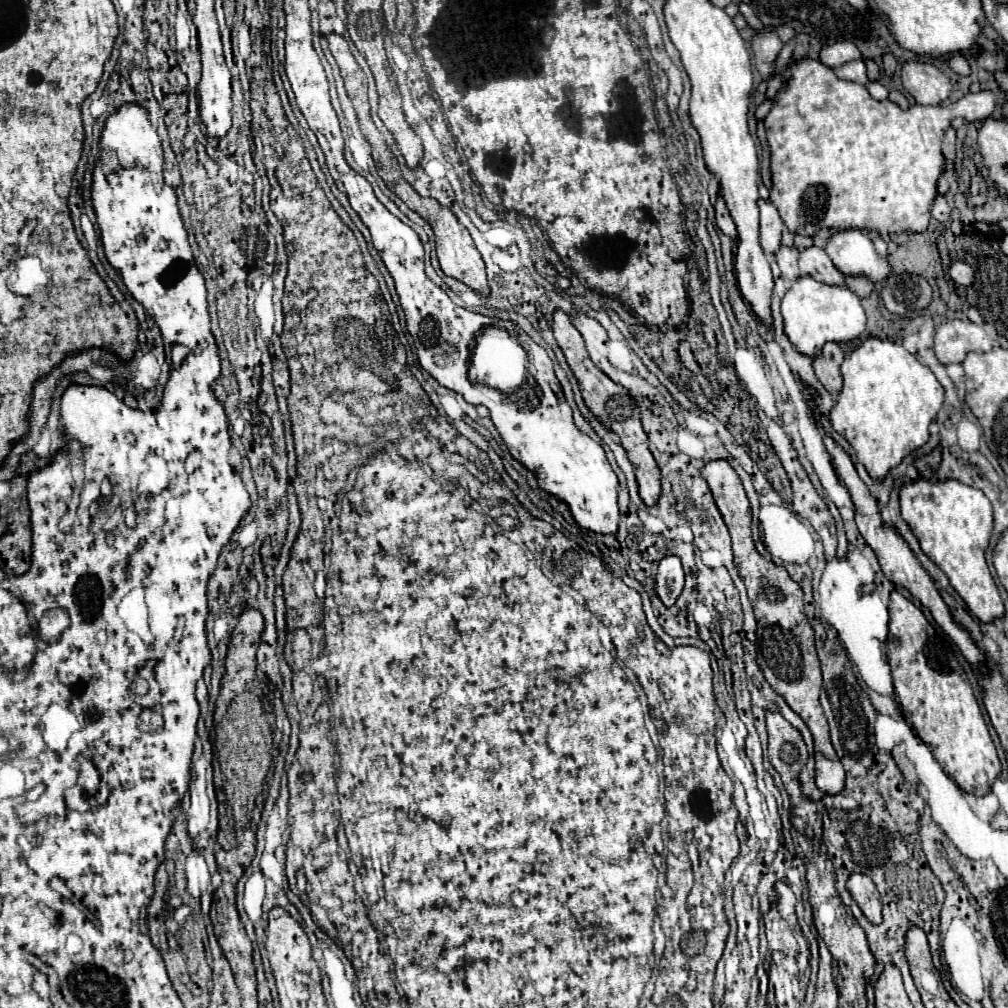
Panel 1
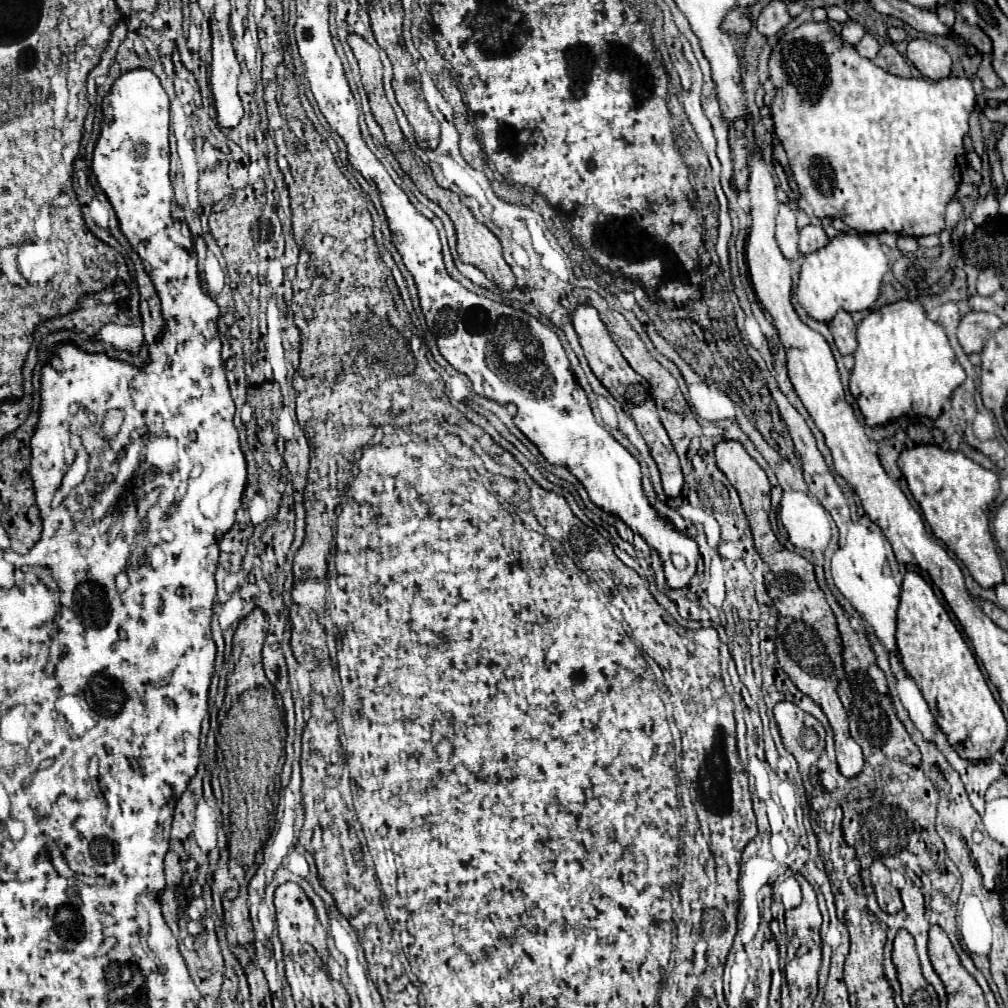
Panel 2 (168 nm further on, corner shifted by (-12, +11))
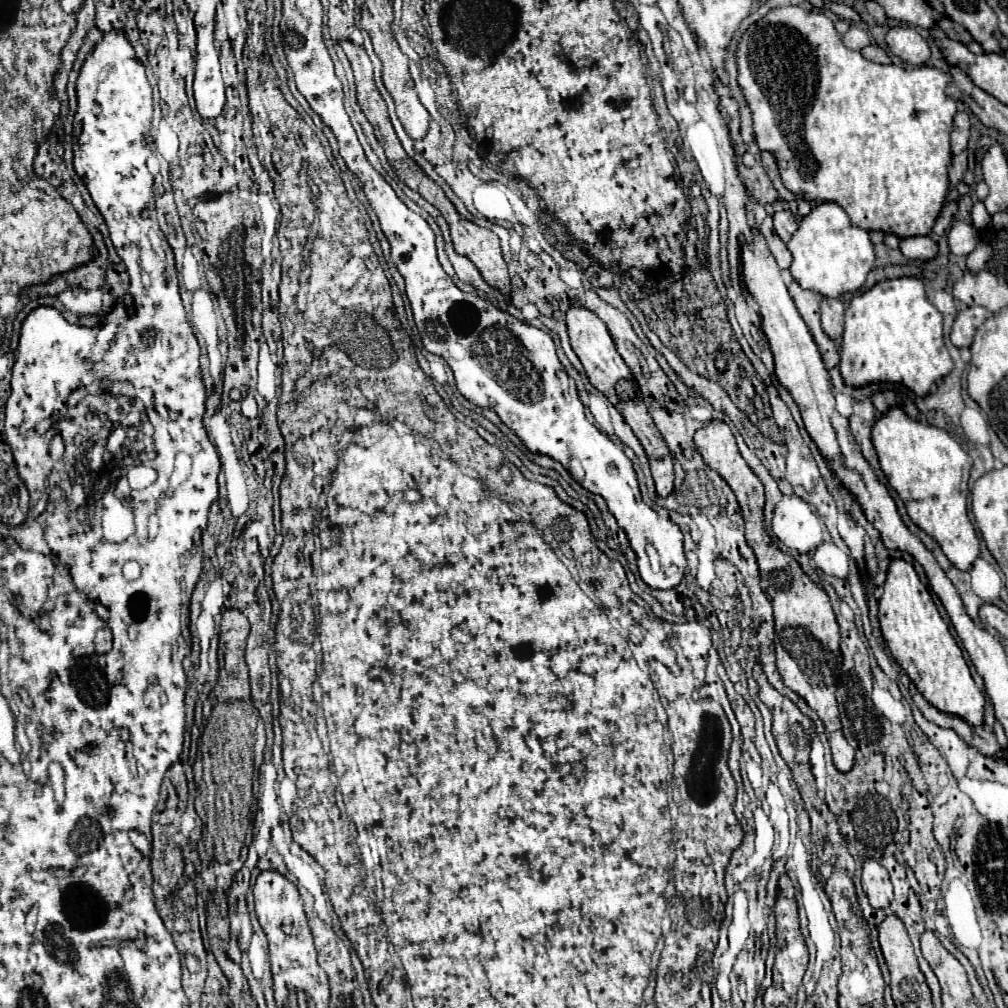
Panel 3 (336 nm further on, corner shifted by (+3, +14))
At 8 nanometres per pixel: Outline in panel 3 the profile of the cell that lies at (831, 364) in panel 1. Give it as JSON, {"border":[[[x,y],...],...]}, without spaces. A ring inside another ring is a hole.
{"border":[[[823,296],[821,300],[821,326],[831,338],[839,338],[843,334],[843,314],[845,304],[839,298]]]}

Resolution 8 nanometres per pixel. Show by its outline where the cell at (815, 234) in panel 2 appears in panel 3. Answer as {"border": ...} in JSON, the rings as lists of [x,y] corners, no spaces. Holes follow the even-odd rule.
{"border":[[[777,210],[773,214],[773,222],[775,222],[775,232],[779,234],[779,238],[783,242],[789,242],[789,238],[795,234],[795,230],[799,228],[799,216],[795,216],[789,210]]]}

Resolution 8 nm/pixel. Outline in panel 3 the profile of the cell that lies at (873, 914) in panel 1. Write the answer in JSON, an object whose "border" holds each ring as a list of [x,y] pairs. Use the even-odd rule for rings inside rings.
{"border":[[[865,860],[861,884],[873,908],[887,908],[889,902],[893,900],[893,886],[891,886],[889,874],[879,862]]]}

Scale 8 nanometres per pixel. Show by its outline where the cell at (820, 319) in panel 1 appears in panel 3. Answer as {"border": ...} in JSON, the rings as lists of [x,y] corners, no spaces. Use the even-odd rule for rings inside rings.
{"border":[[[821,202],[805,218],[801,218],[797,232],[787,242],[787,248],[793,254],[789,270],[801,288],[815,290],[821,296],[831,298],[859,290],[865,284],[875,258],[867,230],[853,226],[847,212],[833,202]]]}

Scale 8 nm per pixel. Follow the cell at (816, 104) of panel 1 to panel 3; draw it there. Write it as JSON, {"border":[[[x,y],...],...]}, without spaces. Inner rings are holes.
{"border":[[[783,6],[769,10],[759,22],[749,26],[739,40],[737,48],[737,84],[743,90],[745,102],[753,116],[753,130],[757,132],[757,146],[771,152],[779,164],[779,172],[787,190],[803,200],[815,202],[837,202],[851,218],[851,222],[863,230],[881,230],[891,232],[899,238],[925,236],[931,232],[949,190],[947,170],[951,166],[951,148],[949,148],[949,132],[955,116],[955,100],[945,94],[945,86],[949,84],[949,76],[933,66],[895,66],[895,64],[875,64],[865,60],[861,52],[845,48],[841,42],[841,34],[835,30],[833,20],[825,12],[807,12],[801,6]]]}

